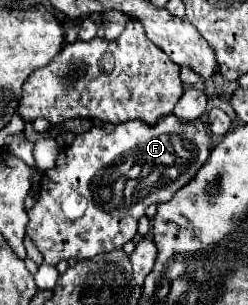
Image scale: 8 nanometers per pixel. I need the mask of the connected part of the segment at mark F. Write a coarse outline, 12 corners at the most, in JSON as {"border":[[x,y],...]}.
{"border":[[174,113],[76,135],[26,235],[48,265],[122,249],[210,155]]}

